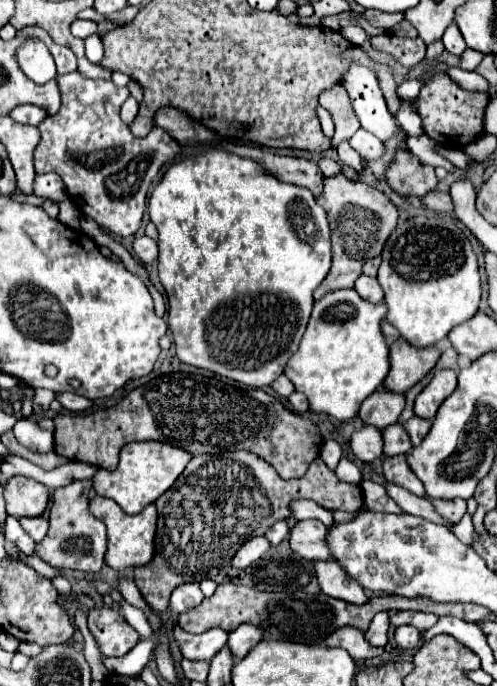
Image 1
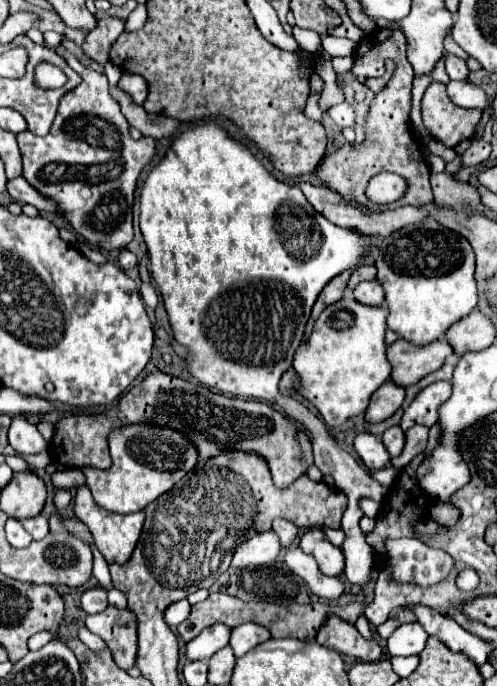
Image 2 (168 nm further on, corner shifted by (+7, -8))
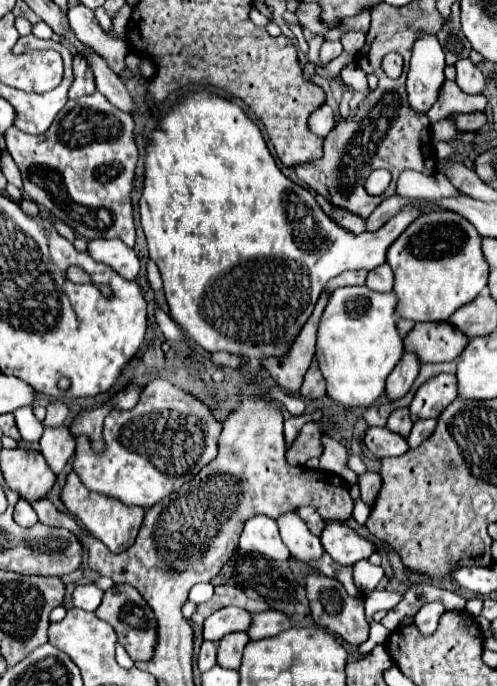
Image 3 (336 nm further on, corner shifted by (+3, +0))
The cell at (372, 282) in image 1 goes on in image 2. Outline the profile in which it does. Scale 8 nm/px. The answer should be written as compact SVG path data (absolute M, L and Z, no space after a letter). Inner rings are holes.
M373 279L373 281L363 281L355 287L353 291L353 297L359 301L359 303L365 303L365 305L371 305L371 307L379 307L385 303L385 293L383 293L383 287Z

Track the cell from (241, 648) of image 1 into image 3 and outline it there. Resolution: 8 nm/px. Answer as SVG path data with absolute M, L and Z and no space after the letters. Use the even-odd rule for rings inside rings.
M261 611L253 615L253 627L247 631L251 639L265 639L275 637L285 629L291 629L293 621L289 615L281 611Z

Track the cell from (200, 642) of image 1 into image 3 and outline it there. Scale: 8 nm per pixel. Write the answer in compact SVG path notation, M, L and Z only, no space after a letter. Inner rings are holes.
M225 607L207 617L203 627L203 639L217 643L227 633L247 631L251 627L251 613L241 607Z

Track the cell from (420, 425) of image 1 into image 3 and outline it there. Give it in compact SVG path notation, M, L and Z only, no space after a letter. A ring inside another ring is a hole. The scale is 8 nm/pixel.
M421 419L421 421L413 423L413 429L411 429L409 437L407 437L411 449L419 447L419 445L429 437L429 435L433 435L435 427L437 427L437 419Z

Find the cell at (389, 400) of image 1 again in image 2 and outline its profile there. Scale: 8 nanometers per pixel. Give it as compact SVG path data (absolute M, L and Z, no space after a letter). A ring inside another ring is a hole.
M387 381L383 383L371 397L371 403L365 411L365 421L367 423L381 423L389 419L403 403L405 399L405 389Z

